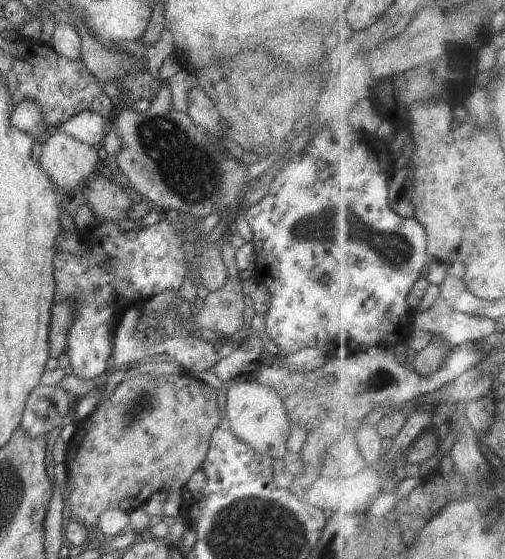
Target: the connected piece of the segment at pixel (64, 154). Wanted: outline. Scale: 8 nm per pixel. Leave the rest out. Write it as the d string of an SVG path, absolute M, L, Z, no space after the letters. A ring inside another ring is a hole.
M52 130L41 145L39 164L63 193L76 193L102 159L100 150Z

